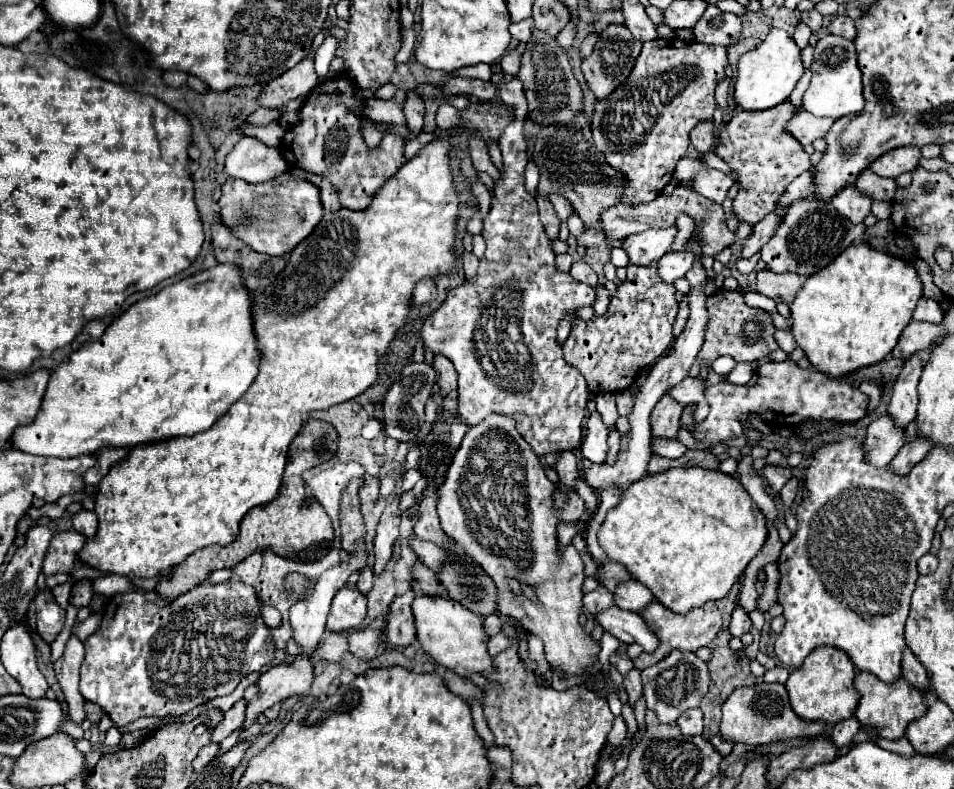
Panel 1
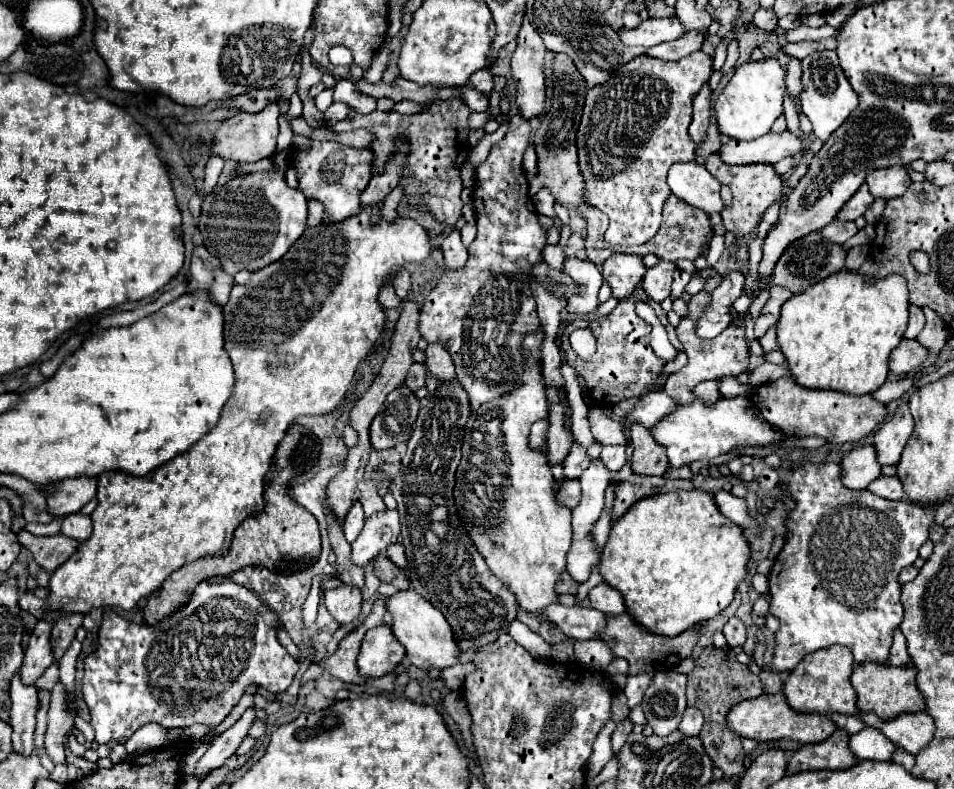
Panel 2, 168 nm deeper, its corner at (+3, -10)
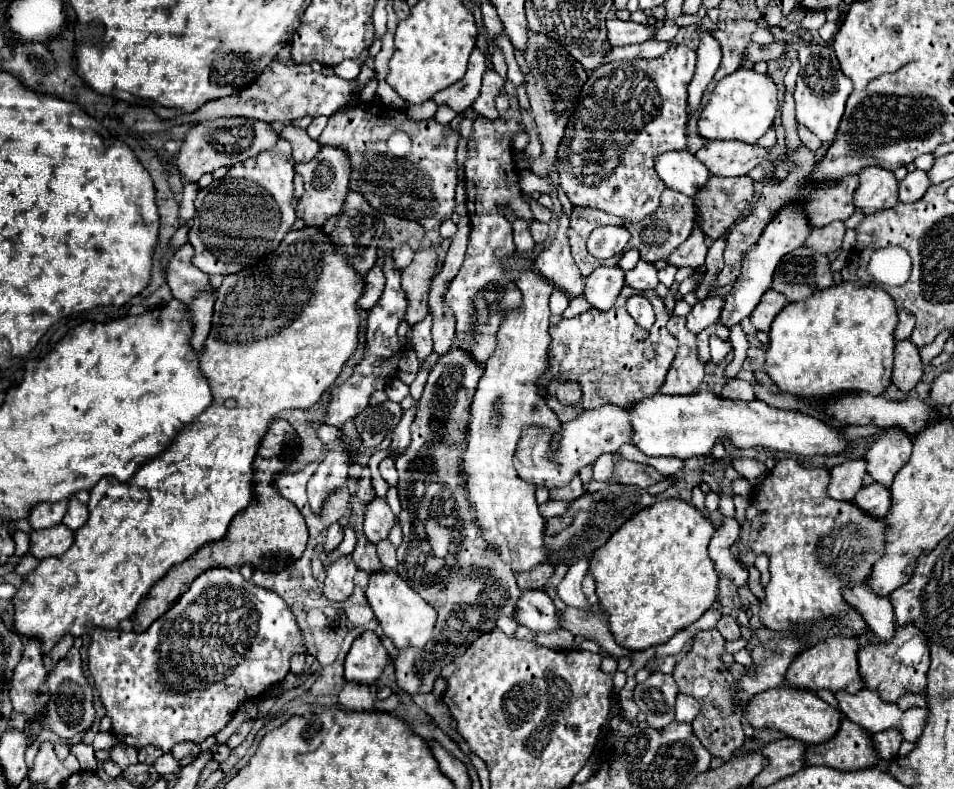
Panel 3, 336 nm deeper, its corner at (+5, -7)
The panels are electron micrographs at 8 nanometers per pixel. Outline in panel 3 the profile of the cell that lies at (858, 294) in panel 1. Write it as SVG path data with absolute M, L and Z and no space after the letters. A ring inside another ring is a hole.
M842 283L830 289L822 289L806 301L786 305L772 323L770 343L766 349L764 371L778 385L780 393L794 395L806 401L826 401L844 393L870 393L882 395L892 377L892 353L894 353L894 325L898 323L896 307L890 295L880 287L860 287Z

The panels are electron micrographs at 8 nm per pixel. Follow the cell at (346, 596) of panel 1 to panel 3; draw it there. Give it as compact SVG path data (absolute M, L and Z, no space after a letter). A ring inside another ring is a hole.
M338 557L334 563L326 565L326 579L324 579L324 595L330 601L346 601L354 589L354 575L356 565L350 557Z

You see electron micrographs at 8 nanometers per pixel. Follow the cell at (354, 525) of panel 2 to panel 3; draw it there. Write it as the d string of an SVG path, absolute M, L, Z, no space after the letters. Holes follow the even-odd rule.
M332 523L332 525L328 527L328 531L326 531L324 553L332 553L332 551L334 551L334 549L340 545L342 537L344 537L344 531L342 531L342 527L340 527L338 523Z

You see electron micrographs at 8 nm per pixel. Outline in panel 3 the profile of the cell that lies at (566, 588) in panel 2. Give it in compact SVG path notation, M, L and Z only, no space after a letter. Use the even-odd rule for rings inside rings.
M548 563L546 565L536 565L534 569L518 575L518 587L522 591L526 591L526 589L542 589L552 575L554 575L552 565L548 565Z

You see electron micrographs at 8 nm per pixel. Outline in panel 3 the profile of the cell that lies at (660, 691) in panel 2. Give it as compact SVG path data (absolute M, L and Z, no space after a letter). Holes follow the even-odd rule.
M650 673L644 683L634 689L634 703L646 715L646 723L654 729L662 729L674 721L674 701L678 685L672 675Z

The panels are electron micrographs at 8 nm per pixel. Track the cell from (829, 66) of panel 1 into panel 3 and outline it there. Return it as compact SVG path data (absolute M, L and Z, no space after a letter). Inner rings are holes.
M798 43L798 61L800 73L794 89L796 121L812 131L822 143L832 143L844 115L844 103L852 93L852 81L840 73L840 63L828 43Z

